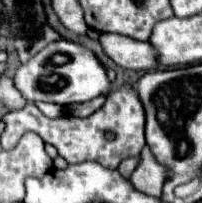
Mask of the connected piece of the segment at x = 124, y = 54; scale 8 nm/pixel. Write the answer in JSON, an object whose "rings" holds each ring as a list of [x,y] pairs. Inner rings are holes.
{"rings":[[[101,34],[99,42],[105,50],[105,54],[119,66],[140,71],[149,68],[159,68],[158,56],[155,55],[155,48],[151,42],[133,40],[119,34]]]}

